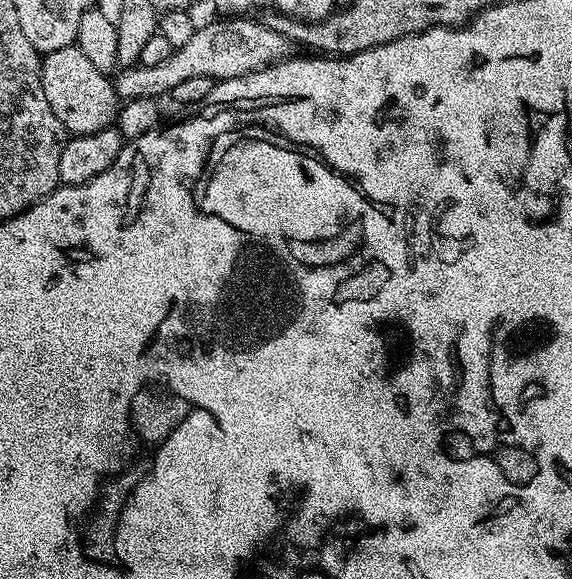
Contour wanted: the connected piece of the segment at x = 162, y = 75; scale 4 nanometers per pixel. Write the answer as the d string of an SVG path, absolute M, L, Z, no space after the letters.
M254 18L216 19L220 20L212 20L209 24L201 23L196 33L186 42L186 46L174 48L170 58L158 62L158 66L139 63L121 67L114 76L117 97L121 101L167 97L174 86L187 82L190 78L210 78L216 82L238 78L268 68L280 60L287 60L293 51L292 41L282 38L282 34L270 30L263 22Z

